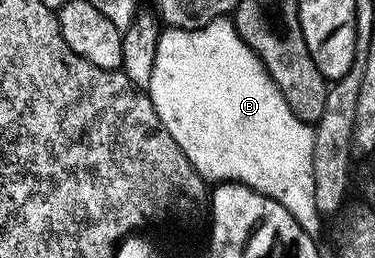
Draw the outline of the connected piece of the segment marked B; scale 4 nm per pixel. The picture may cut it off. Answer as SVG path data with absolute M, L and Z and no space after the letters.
M227 17L214 18L210 24L206 24L197 30L165 29L158 40L158 48L154 56L154 76L150 76L150 84L146 88L146 93L152 99L162 124L168 129L170 136L174 136L178 148L182 148L182 152L188 157L190 164L204 179L212 181L213 178L213 183L216 184L238 182L241 186L249 186L251 190L256 190L259 194L265 194L267 198L272 198L278 204L282 204L282 208L286 208L286 212L290 212L290 216L294 216L294 220L298 220L298 224L307 234L319 235L322 217L314 200L315 129L298 116L294 116L294 112L290 112L290 104L286 104L282 92L274 84L274 80L266 72L266 68L260 63L260 58L242 41L240 33Z

